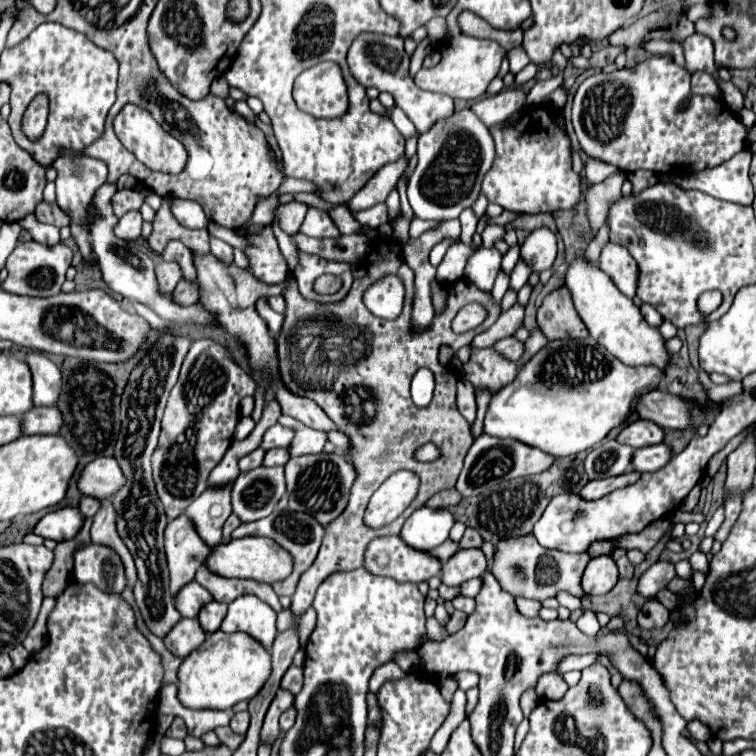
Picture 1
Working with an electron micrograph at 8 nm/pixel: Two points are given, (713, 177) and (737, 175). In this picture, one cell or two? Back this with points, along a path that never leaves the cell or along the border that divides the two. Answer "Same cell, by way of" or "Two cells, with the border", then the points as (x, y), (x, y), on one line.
Same cell, by way of (735, 183)

